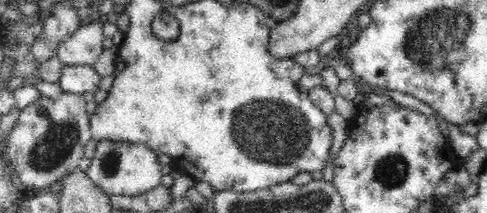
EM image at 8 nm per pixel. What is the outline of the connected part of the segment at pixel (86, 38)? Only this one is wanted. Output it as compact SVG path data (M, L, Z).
M100 18L82 25L71 37L59 42L56 46L56 54L66 65L94 65L104 50L103 45L101 45L105 38L103 27L104 23Z

